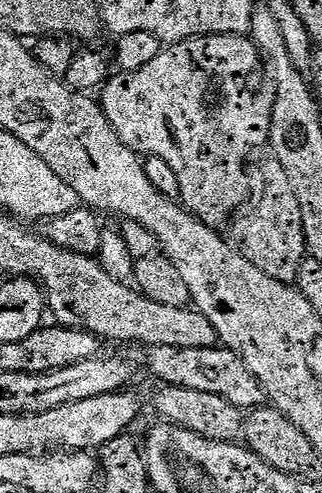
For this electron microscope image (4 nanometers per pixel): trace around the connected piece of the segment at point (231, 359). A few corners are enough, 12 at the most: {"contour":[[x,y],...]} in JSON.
{"contour":[[223,345],[147,348],[161,384],[214,393],[241,413],[269,402]]}

